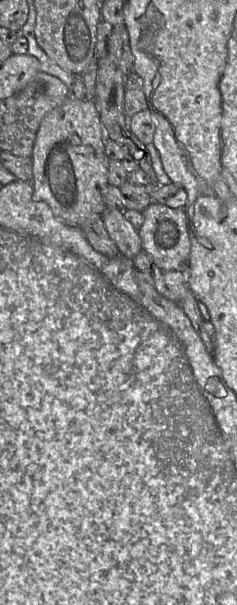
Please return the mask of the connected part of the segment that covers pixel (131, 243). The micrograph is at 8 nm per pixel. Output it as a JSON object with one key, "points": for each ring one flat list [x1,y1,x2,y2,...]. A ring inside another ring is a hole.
{"points":[[106,207,101,218,120,254,133,259,143,250,138,230,124,218,122,210]]}

